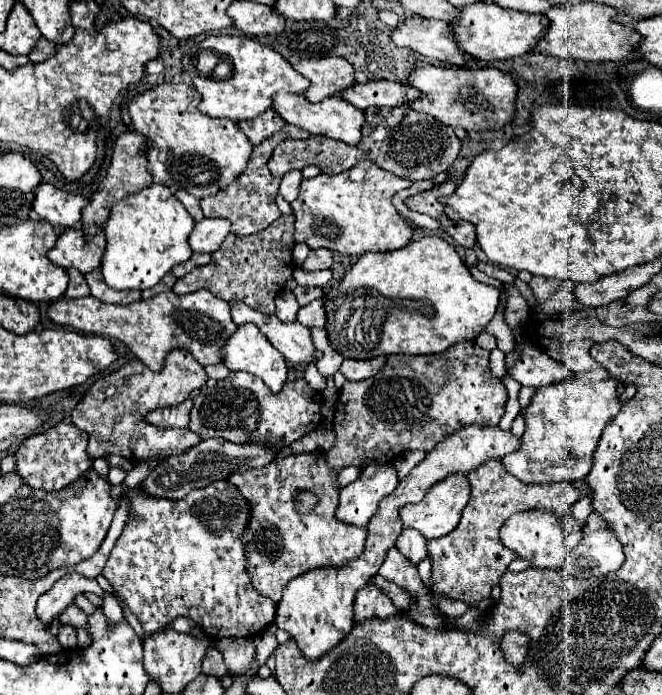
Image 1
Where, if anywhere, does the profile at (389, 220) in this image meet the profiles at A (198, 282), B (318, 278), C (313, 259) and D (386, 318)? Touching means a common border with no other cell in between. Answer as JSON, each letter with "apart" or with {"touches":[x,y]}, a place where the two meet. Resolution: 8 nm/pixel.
{"A":{"touches":[294,228]},"B":"apart","C":{"touches":[322,247]},"D":{"touches":[385,251]}}

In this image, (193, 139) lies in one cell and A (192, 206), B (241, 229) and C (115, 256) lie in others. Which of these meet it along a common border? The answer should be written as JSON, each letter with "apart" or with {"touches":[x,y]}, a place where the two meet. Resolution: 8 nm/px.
{"A":{"touches":[188,192]},"B":{"touches":[234,179]},"C":{"touches":[164,185]}}

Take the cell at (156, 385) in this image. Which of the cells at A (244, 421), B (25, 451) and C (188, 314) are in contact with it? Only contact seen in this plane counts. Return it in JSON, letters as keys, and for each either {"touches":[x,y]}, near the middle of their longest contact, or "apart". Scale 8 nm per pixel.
{"A":{"touches":[195,433]},"B":{"touches":[88,438]},"C":{"touches":[168,354]}}

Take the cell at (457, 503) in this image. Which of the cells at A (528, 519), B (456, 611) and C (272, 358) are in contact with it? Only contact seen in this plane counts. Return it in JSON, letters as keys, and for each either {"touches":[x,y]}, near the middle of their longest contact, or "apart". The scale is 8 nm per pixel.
{"A":"apart","B":"apart","C":"apart"}

